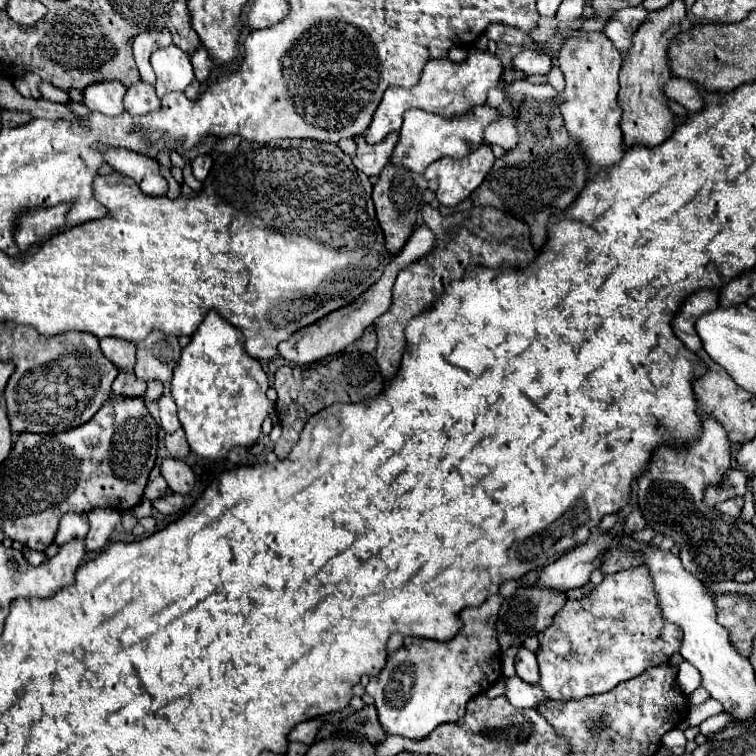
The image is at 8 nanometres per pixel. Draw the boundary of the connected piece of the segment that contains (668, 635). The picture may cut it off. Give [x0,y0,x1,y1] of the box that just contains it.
[538,567,682,699]

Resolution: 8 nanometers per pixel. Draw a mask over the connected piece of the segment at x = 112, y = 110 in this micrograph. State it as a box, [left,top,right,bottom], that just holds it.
[84,81,126,115]

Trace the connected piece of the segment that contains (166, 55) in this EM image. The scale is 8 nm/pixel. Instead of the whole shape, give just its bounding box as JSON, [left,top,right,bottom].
[150,45,194,99]

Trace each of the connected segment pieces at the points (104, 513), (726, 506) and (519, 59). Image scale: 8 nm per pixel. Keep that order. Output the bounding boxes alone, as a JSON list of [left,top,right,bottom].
[[86,509,120,551],[716,497,742,517],[514,49,552,75]]

